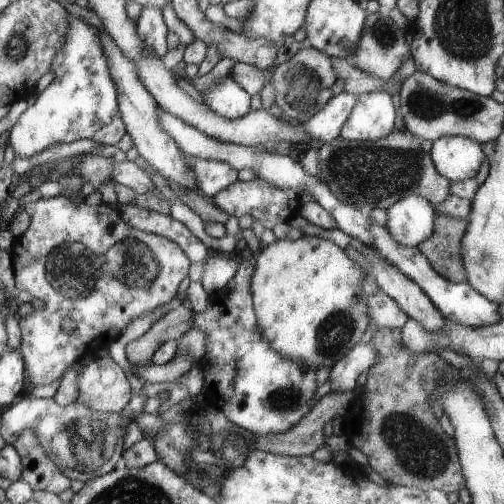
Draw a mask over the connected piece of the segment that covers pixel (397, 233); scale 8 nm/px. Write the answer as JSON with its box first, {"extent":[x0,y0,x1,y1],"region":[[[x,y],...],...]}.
{"extent":[385,195,434,248],"region":[[[408,195],[406,198],[399,200],[398,203],[393,203],[386,211],[387,220],[385,227],[392,233],[392,238],[406,246],[406,248],[416,248],[421,242],[424,242],[433,231],[434,220],[434,207],[431,202],[428,202],[421,196]]]}

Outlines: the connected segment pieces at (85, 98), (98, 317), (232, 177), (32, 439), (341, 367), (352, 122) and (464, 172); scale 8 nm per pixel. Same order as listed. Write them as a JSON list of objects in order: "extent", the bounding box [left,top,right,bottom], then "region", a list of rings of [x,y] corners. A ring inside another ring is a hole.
[{"extent":[9,17,127,158],"region":[[[74,17],[62,48],[52,58],[52,74],[56,76],[52,83],[12,127],[9,140],[15,156],[30,158],[54,144],[66,144],[80,138],[117,146],[127,129],[119,109],[119,89],[108,70],[100,30]]]},{"extent":[12,195,191,387],"region":[[[61,195],[24,203],[21,209],[30,215],[31,223],[12,246],[16,286],[19,291],[26,290],[44,302],[44,306],[34,309],[32,314],[18,316],[22,334],[20,352],[27,360],[28,382],[32,387],[56,382],[71,364],[106,348],[109,338],[128,328],[136,316],[140,318],[144,314],[152,314],[170,302],[177,296],[180,282],[190,271],[191,259],[179,244],[169,238],[132,228],[124,222],[117,209],[110,209],[106,204],[89,206],[85,200],[76,203]],[[66,318],[76,322],[74,334],[62,330],[60,322]]]},{"extent":[188,158,238,200],"region":[[[188,158],[198,180],[199,193],[208,200],[238,180],[238,170],[222,160]]]},{"extent":[13,428,72,495],"region":[[[30,428],[22,430],[13,445],[22,458],[20,479],[30,484],[33,490],[46,490],[58,495],[70,488],[72,482],[54,464],[42,442],[32,434]]]},{"extent":[328,342,376,392],"region":[[[358,342],[348,356],[344,356],[338,364],[330,370],[328,382],[330,392],[348,392],[354,390],[357,376],[362,372],[368,372],[368,368],[374,364],[376,358],[374,342]]]},{"extent":[340,92,396,140],"region":[[[368,92],[356,95],[358,102],[344,122],[340,135],[346,140],[380,140],[390,136],[396,128],[396,108],[388,92]]]},{"extent":[429,135,487,182],"region":[[[460,135],[438,138],[429,154],[435,168],[451,182],[476,177],[487,155],[479,141]]]}]

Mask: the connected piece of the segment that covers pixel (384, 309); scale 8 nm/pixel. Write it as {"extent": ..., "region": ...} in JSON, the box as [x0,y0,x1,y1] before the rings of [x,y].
{"extent":[366,292,409,329],"region":[[[385,292],[367,296],[366,312],[368,312],[368,329],[370,328],[402,328],[409,316]]]}

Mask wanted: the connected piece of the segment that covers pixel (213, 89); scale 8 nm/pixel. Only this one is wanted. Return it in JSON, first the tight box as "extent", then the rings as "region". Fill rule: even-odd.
{"extent":[199,75,250,120],"region":[[[228,75],[214,82],[206,92],[199,93],[205,106],[222,118],[234,120],[250,113],[250,93]]]}

